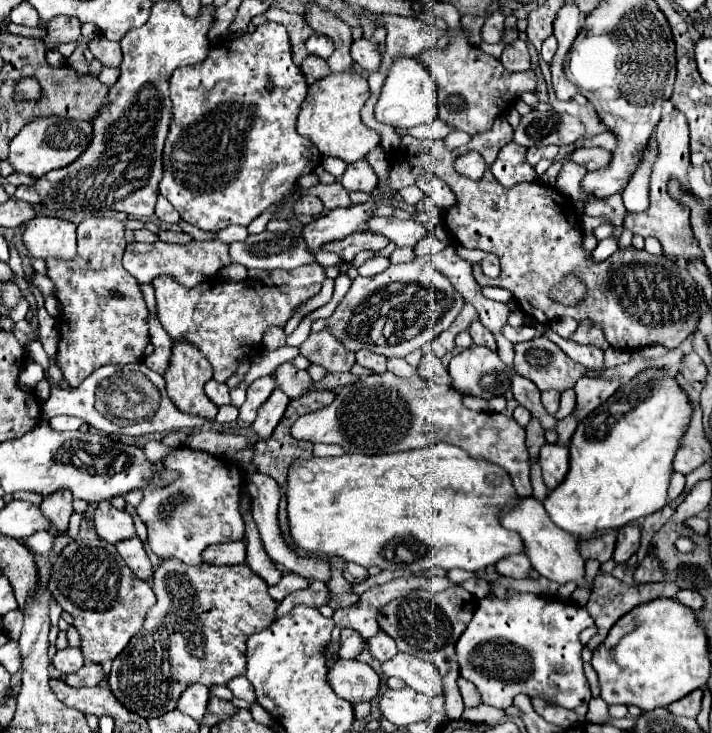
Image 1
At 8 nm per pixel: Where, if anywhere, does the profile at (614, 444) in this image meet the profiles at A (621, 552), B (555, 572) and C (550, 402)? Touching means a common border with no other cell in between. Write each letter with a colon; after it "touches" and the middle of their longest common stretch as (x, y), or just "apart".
A: touches (627, 524)
B: touches (557, 524)
C: apart

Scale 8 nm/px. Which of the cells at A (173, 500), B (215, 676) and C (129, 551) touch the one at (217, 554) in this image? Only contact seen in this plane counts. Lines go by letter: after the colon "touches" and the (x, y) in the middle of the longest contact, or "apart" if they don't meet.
A: touches (219, 543)
B: touches (224, 564)
C: apart

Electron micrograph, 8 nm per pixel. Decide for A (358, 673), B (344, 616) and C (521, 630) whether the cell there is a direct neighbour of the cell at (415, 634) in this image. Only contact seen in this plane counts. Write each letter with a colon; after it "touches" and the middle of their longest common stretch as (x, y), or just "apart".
A: apart
B: touches (407, 597)
C: touches (460, 636)

